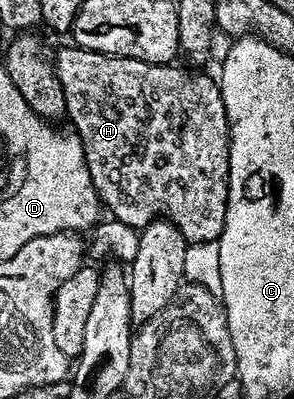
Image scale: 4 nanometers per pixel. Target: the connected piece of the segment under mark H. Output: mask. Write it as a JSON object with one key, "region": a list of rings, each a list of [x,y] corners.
{"region":[[[67,44],[62,51],[57,51],[56,65],[58,79],[64,88],[65,117],[74,121],[72,130],[82,141],[85,162],[88,164],[93,187],[96,188],[101,205],[111,211],[111,217],[137,230],[164,217],[176,225],[189,245],[217,241],[227,220],[228,180],[230,179],[230,121],[224,108],[221,85],[215,79],[213,82],[206,74],[189,74],[188,71],[181,70],[178,64],[159,64],[135,58],[120,58],[116,54],[101,54],[73,44]]]}

